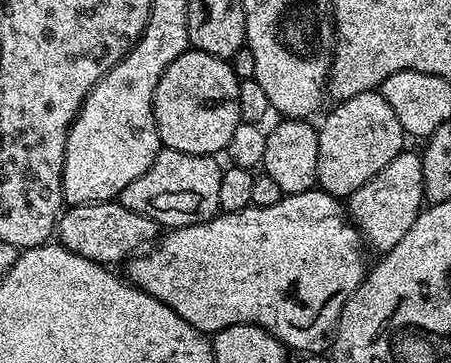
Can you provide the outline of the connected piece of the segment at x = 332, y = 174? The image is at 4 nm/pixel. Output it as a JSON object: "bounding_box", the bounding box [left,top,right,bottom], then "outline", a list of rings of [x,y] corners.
{"bounding_box":[317,91,404,201],"outline":[[[365,91],[356,97],[341,100],[326,115],[318,132],[318,182],[317,186],[342,201],[360,185],[364,185],[392,157],[404,150],[404,132],[396,113],[388,106],[388,101],[377,91]]]}

